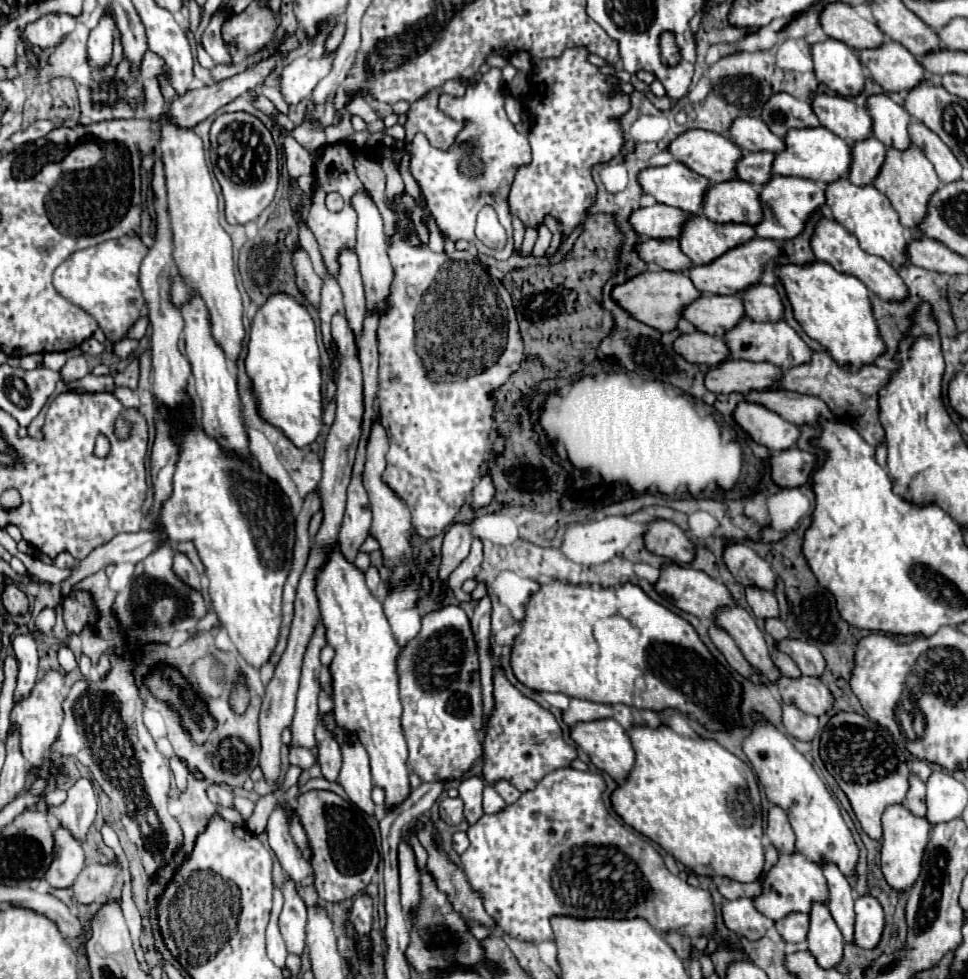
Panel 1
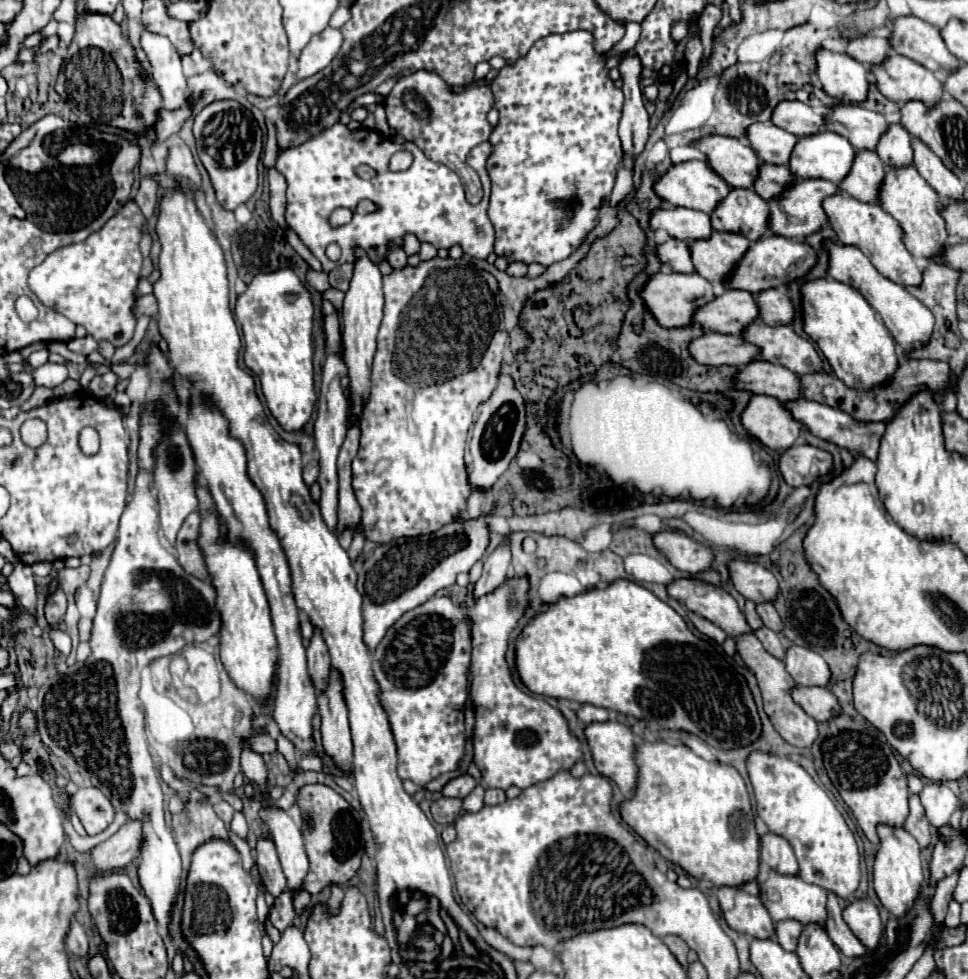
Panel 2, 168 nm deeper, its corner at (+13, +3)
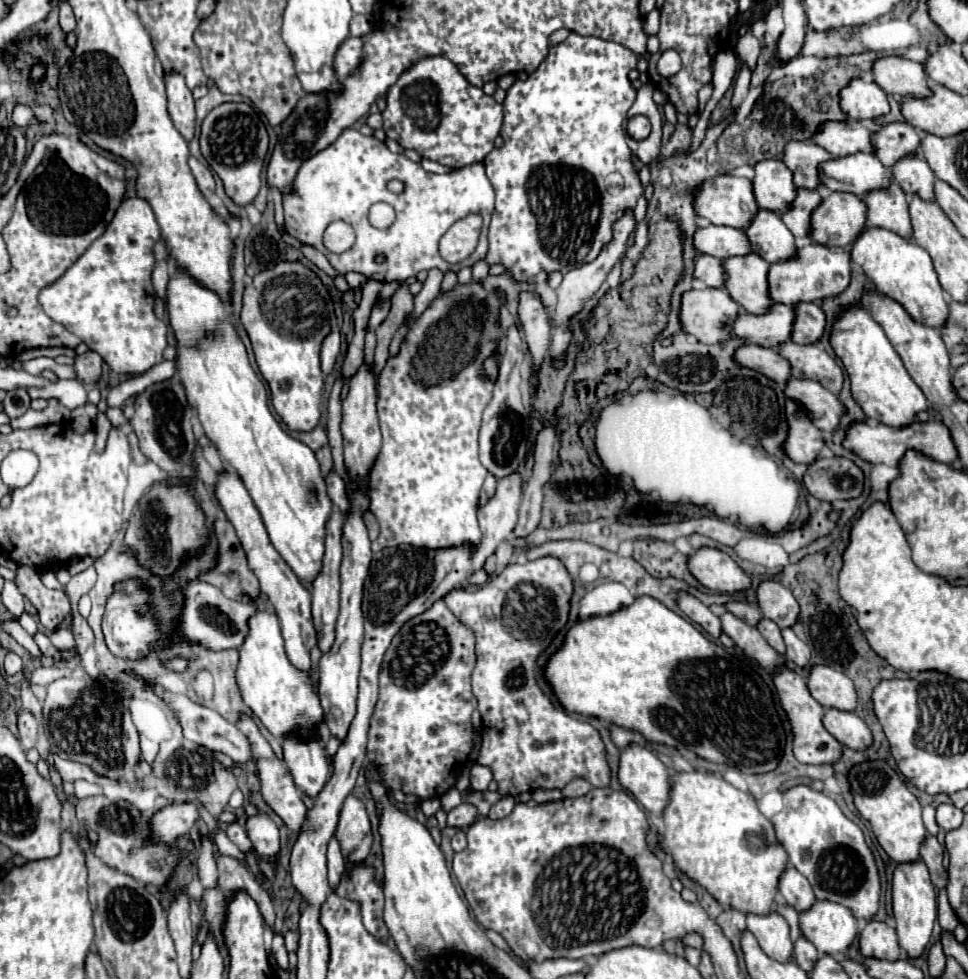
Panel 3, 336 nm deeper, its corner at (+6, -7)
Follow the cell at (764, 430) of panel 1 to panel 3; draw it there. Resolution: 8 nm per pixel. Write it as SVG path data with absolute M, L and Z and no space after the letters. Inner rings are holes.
M795 401L793 407L791 405L787 407L787 423L789 423L789 435L785 441L785 453L795 463L811 465L825 445L821 431L813 425L807 411Z

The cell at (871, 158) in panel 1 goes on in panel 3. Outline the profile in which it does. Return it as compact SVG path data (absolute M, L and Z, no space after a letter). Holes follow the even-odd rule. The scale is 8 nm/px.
M893 183L889 189L871 191L863 199L869 209L867 223L869 227L891 229L899 237L911 239L911 219L907 213L907 195L903 189Z

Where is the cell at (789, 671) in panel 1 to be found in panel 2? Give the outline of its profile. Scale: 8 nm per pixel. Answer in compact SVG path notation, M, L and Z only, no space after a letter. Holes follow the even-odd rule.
M762 627L762 629L758 629L754 635L760 639L760 643L764 645L764 649L766 649L772 657L784 659L784 647L782 647L782 643L780 643L780 639L778 639L778 633L774 633L774 631L768 629L768 627Z

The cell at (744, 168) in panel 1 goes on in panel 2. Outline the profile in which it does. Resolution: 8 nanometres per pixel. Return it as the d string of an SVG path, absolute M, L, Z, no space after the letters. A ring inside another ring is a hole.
M760 163L760 171L756 177L756 183L752 185L752 189L764 199L770 201L772 197L780 195L784 191L784 187L794 181L796 177L788 171L788 167L776 167L772 163Z

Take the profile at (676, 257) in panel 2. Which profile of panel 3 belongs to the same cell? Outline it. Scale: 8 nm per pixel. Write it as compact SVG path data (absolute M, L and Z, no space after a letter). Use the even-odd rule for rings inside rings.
M699 255L695 259L695 277L703 279L709 287L725 287L727 271L723 269L723 259L711 255Z

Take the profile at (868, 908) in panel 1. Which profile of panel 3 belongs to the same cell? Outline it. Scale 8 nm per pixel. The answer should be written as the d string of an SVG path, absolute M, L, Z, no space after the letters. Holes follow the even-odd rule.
M869 921L861 931L859 943L863 957L885 959L885 961L901 959L901 947L897 943L895 929L887 927L881 921Z

